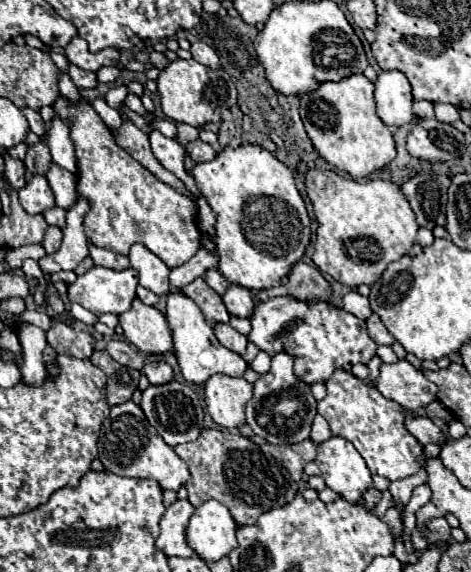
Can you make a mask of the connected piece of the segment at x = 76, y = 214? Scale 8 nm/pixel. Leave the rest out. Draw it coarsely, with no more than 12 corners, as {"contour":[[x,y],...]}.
{"contour":[[77,199],[67,211],[59,251],[39,259],[45,275],[75,269],[89,255],[83,215]]}

